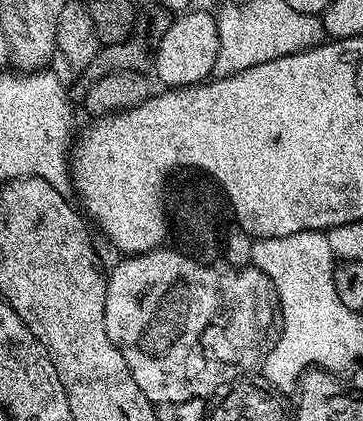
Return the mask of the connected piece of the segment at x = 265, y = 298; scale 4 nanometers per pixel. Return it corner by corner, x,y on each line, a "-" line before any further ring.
165,245
158,247
155,251
149,251
145,255
131,255
120,261
122,263
115,264
113,271
111,267
107,275
105,328
107,329
107,337
111,337
111,341
119,349
119,353
123,353
123,357
127,361
127,369
131,369
131,377
135,377
135,385
139,385
139,389
143,389
143,397
147,397
150,403
160,405
162,403
182,403
192,399
208,400
209,395
215,394
214,396
216,396
226,385
248,376
245,374
256,363
258,366
264,360
267,344
270,342
269,330
272,327
274,330
279,319
279,304
275,285
271,285
271,277
267,277
267,273
263,273
252,265
240,269
232,265
208,267
210,265
208,262
191,257
182,257

